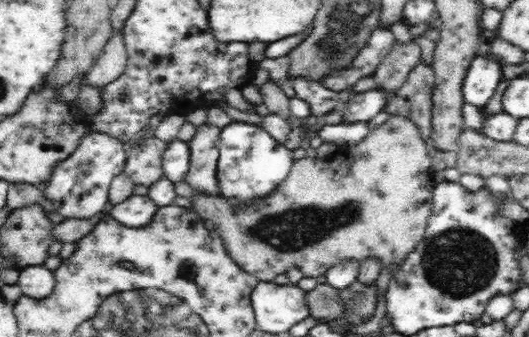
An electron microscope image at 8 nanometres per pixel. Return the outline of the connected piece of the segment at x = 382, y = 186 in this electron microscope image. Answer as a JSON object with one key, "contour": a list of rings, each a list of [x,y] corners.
{"contour":[[[391,114],[381,126],[371,129],[371,132],[363,138],[355,146],[355,156],[339,156],[335,160],[319,160],[318,157],[310,158],[304,157],[300,160],[294,160],[293,169],[286,182],[283,182],[277,190],[266,198],[264,201],[257,202],[255,208],[250,209],[248,212],[237,212],[234,210],[231,203],[217,195],[208,195],[199,191],[195,191],[191,200],[191,213],[204,220],[211,220],[215,224],[215,228],[219,235],[225,239],[225,249],[228,251],[229,256],[245,271],[257,278],[258,281],[271,282],[275,276],[285,273],[288,268],[292,266],[299,267],[305,277],[317,278],[318,276],[325,275],[326,270],[333,266],[341,259],[357,259],[361,260],[363,257],[377,255],[381,257],[381,266],[399,266],[404,258],[409,255],[417,247],[419,242],[425,239],[425,232],[428,225],[428,218],[432,214],[432,198],[433,193],[430,188],[431,173],[431,156],[425,146],[425,140],[421,135],[420,129],[417,124],[410,120],[407,116],[400,116],[399,114]]]}

